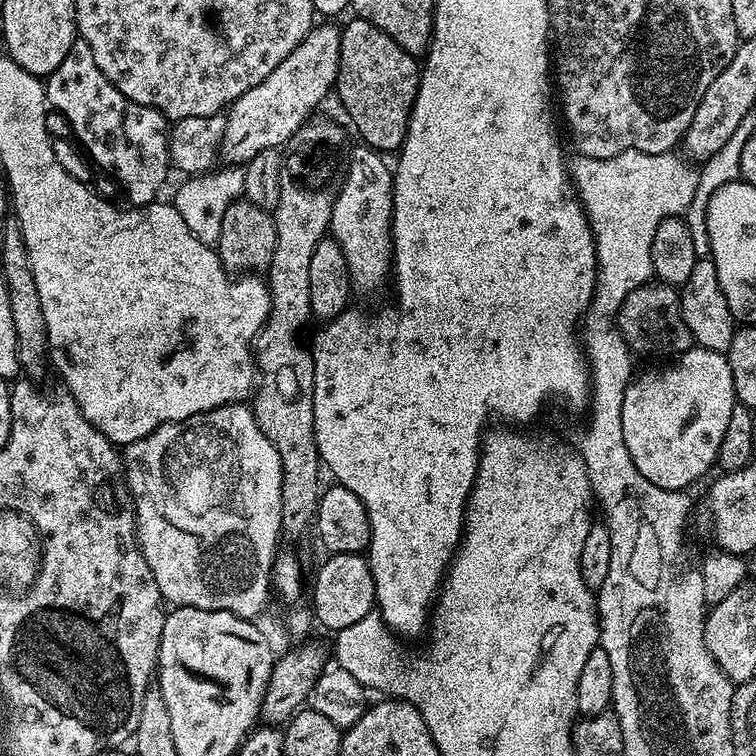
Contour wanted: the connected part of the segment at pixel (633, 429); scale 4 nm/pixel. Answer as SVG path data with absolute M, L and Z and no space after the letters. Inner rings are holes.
M693 346L681 353L671 364L673 365L660 371L646 372L642 375L639 373L628 384L626 394L623 395L622 400L622 436L625 439L631 461L634 462L635 468L647 481L653 482L654 485L660 486L662 489L683 491L690 487L688 485L704 475L710 466L713 467L715 465L717 450L721 446L726 426L729 425L730 416L733 414L733 406L736 403L736 391L733 388L733 375L730 373L728 357L725 353Z

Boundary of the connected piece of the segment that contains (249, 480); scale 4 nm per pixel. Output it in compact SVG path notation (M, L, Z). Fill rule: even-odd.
M244 402L239 404L223 404L220 408L215 408L209 412L194 414L189 420L175 420L173 424L158 426L146 438L129 444L123 449L122 475L128 485L128 491L132 493L134 507L136 509L136 543L139 544L140 553L146 558L146 566L150 566L150 574L154 574L154 582L158 582L158 590L165 601L167 601L169 605L179 606L181 608L205 608L206 610L214 610L215 612L229 612L235 616L242 616L245 618L256 618L256 615L263 610L264 603L268 600L268 592L270 593L270 585L272 582L272 565L278 555L276 543L282 540L280 523L282 522L282 486L284 485L284 479L282 478L282 462L278 458L278 450L274 450L270 438L266 438L266 434L262 434L262 430L254 418L251 407Z

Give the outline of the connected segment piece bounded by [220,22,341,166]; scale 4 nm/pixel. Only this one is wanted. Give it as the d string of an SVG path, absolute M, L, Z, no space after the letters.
M332 22L320 23L310 29L304 41L278 67L270 70L258 86L246 90L246 94L227 109L220 150L229 165L247 165L254 154L287 145L292 135L308 123L315 113L312 111L327 98L328 92L330 96L335 89L340 65L341 29L335 28Z

